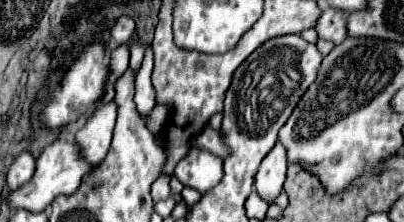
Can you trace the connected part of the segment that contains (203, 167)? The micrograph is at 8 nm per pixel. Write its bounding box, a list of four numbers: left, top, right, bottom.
[177,149,223,193]

